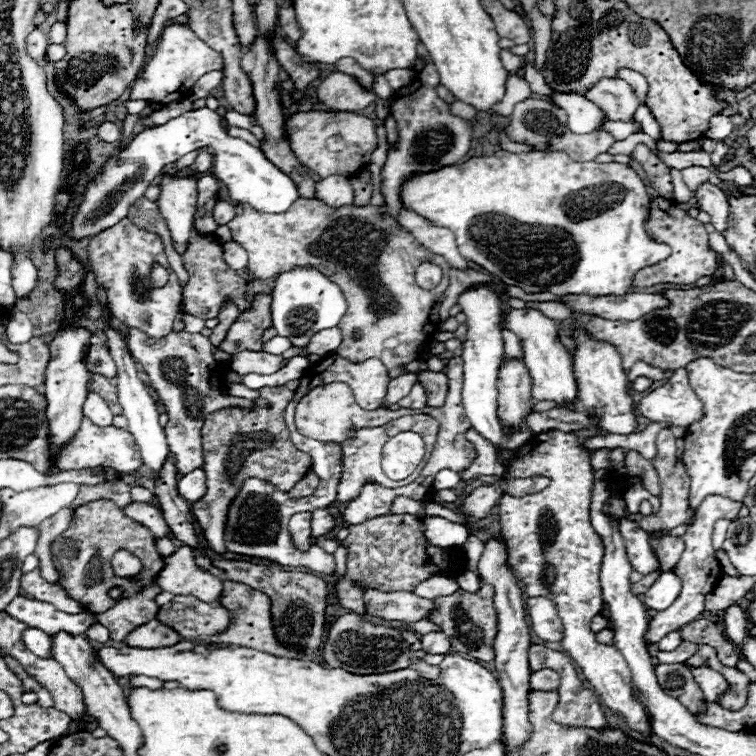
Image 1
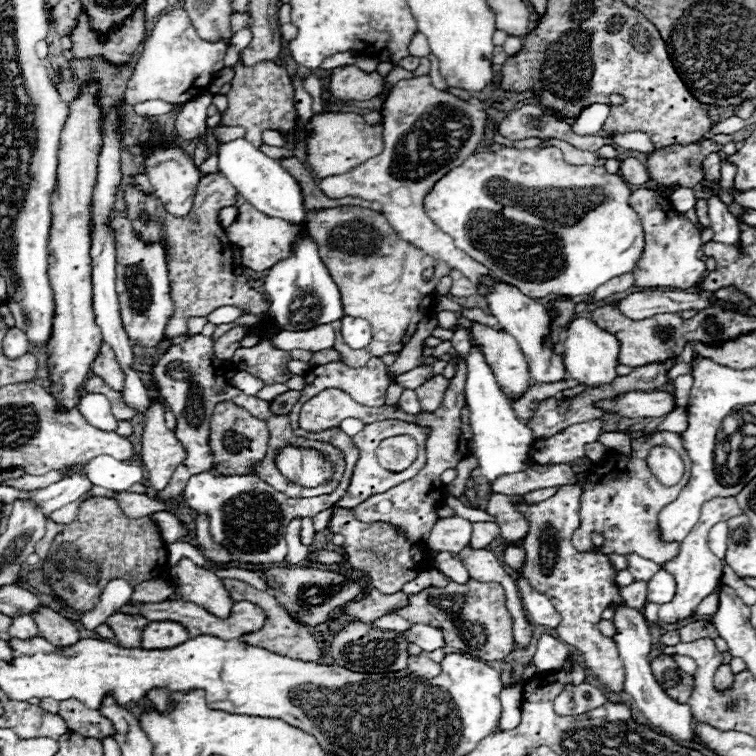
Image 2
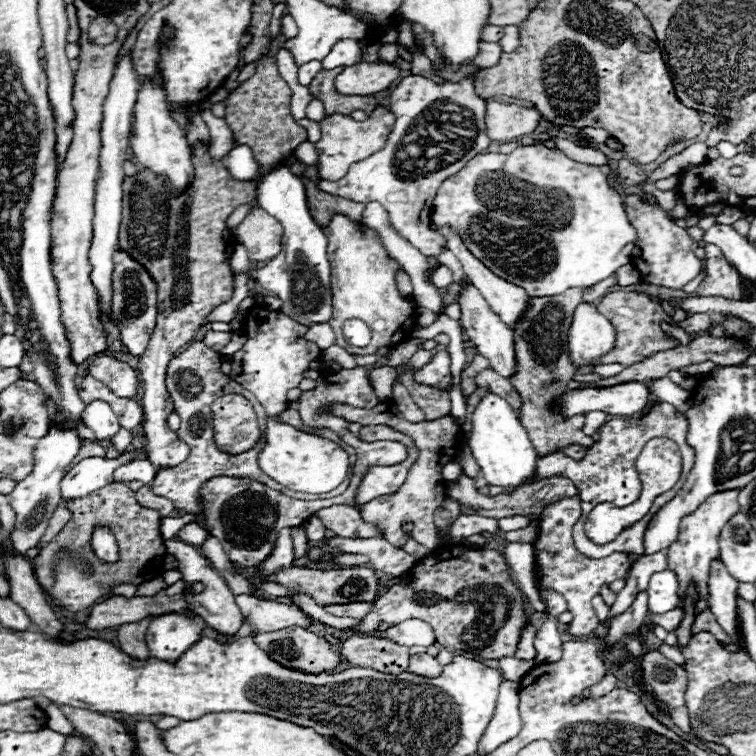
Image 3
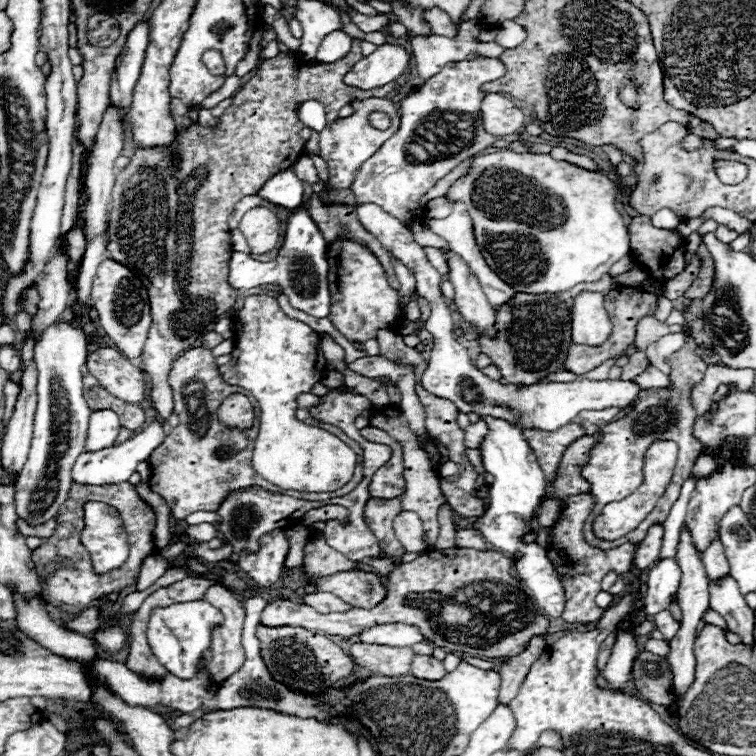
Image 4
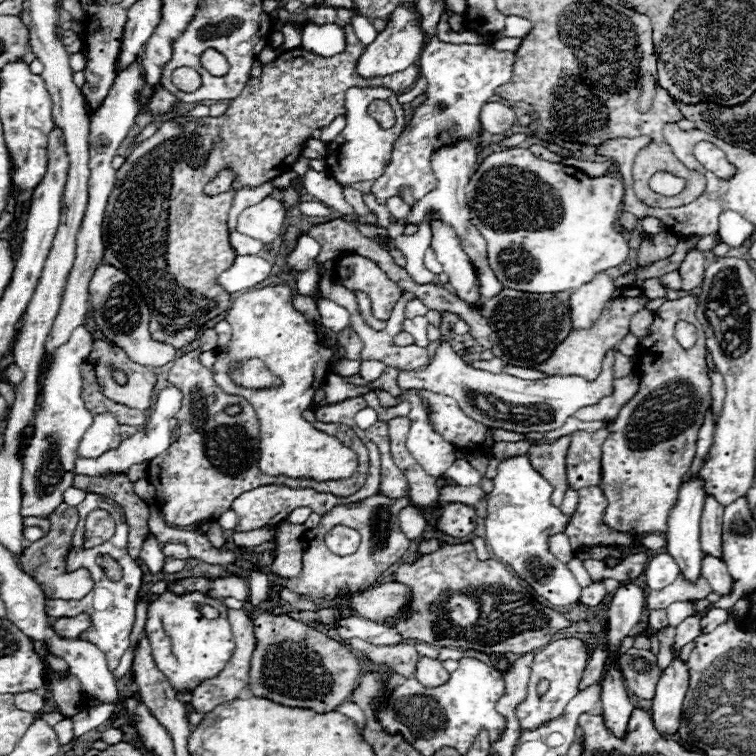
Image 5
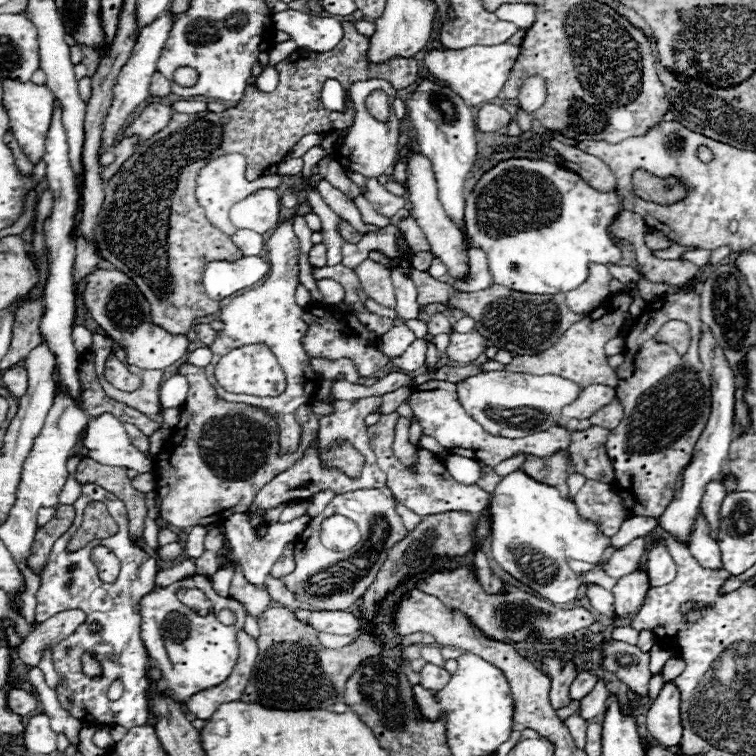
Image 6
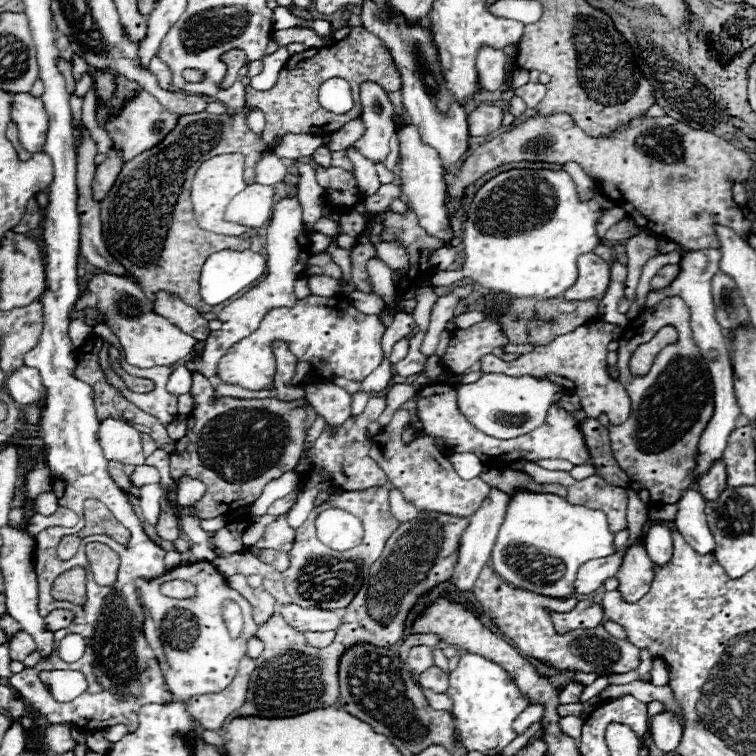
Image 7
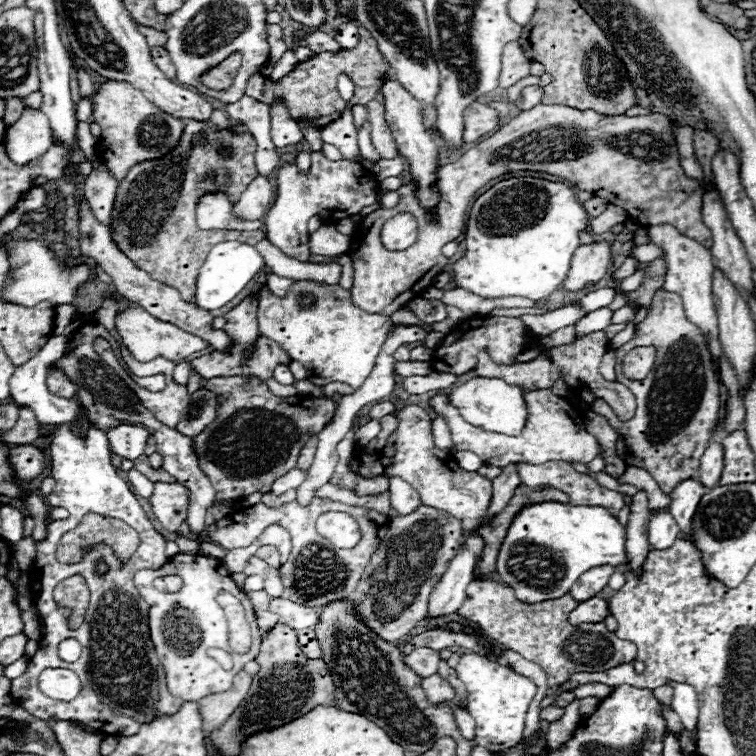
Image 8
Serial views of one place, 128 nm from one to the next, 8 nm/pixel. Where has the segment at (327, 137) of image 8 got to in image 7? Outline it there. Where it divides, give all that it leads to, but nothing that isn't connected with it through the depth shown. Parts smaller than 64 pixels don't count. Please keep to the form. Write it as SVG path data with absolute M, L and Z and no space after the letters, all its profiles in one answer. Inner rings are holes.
M354 146L346 148L346 156L354 164L354 174L356 174L358 184L362 186L364 196L372 196L380 188L380 182L378 182L378 174L374 170L374 164L370 160L366 160L364 156L360 156L358 150L354 150Z

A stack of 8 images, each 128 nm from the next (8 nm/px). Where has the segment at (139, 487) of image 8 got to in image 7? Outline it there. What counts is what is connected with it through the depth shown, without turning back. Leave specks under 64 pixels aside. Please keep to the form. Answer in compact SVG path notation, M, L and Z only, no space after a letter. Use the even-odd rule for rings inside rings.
M146 484L146 486L138 488L138 494L140 494L138 502L140 502L142 516L146 518L146 522L150 522L154 526L158 522L158 514L160 514L162 490L158 484Z

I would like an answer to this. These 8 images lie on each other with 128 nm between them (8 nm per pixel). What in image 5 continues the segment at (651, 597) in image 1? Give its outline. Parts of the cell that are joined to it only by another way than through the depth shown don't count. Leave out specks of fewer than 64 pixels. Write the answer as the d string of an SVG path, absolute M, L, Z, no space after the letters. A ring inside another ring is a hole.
M666 552L656 554L654 558L650 558L646 572L644 572L646 586L652 590L660 590L660 588L672 584L678 578L678 572L680 572L680 568L670 554L666 554ZM691 616L684 619L676 627L676 635L671 651L681 649L683 646L694 640L701 634L701 625L699 616Z

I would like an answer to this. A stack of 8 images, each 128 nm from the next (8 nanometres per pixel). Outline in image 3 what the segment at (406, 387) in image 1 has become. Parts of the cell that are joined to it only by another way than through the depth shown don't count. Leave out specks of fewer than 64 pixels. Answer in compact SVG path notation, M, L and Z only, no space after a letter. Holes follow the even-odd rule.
M440 350L432 356L432 360L416 372L416 382L426 384L438 390L450 390L452 388L452 372L450 372L450 352Z

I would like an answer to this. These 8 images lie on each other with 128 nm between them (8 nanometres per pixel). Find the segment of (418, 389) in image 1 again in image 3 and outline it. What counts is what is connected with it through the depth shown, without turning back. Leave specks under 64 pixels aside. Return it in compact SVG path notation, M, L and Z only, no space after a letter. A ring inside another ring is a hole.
M398 380L392 386L392 400L394 400L396 408L400 410L400 414L406 416L406 420L410 420L410 422L424 422L426 420L422 408L416 406L416 402L412 400L406 386L402 382L398 382Z

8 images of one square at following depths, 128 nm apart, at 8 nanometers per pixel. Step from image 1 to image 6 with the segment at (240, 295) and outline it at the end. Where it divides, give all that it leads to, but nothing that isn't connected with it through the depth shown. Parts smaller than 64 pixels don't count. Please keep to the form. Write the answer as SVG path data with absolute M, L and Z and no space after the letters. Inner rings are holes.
M354 22L344 24L344 38L340 40L338 48L330 52L312 52L306 48L298 48L288 56L284 62L280 62L276 68L280 72L280 84L274 92L266 94L256 90L254 86L246 86L244 98L234 106L224 110L222 114L216 112L198 112L198 116L182 116L174 114L170 124L154 134L150 140L146 140L114 174L112 180L104 184L104 204L98 214L98 228L96 228L96 240L100 246L102 256L114 264L120 272L130 276L144 298L150 302L152 308L152 322L168 330L170 334L188 334L192 328L192 322L200 316L208 316L220 310L220 302L210 300L204 294L202 286L202 272L204 266L212 260L236 260L242 258L240 248L220 230L216 230L212 224L206 222L204 210L196 202L194 190L196 190L196 176L202 164L206 164L212 158L218 158L222 154L230 152L240 152L246 156L246 180L256 180L262 176L262 172L270 164L278 164L286 158L290 148L306 134L316 132L332 132L332 130L344 130L350 128L354 122L354 108L348 106L344 114L338 112L328 112L322 102L320 102L320 92L322 86L328 78L336 78L342 82L344 88L350 88L356 80L370 80L370 78L382 78L388 80L396 90L402 90L410 84L416 82L418 78L418 62L414 58L402 58L396 56L390 62L384 64L370 64L368 60L368 48L370 48L370 38L362 36Z

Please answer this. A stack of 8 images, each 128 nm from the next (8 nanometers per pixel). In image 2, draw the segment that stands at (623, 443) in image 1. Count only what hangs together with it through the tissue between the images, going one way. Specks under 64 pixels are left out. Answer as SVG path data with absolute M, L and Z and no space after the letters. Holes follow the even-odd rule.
M674 408L674 412L670 412L670 416L666 416L664 422L654 432L668 430L668 432L682 434L686 430L686 426L688 426L688 412L686 412L686 408Z

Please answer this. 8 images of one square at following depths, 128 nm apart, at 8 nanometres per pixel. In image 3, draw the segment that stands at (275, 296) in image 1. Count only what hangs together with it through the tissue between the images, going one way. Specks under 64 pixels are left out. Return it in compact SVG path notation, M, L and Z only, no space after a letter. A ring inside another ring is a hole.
M236 146L226 154L226 168L238 180L248 180L258 174L258 166L254 162L252 150L248 146ZM280 166L268 172L260 186L256 188L256 204L280 220L284 226L282 252L262 268L252 268L244 246L236 246L230 268L234 274L246 272L250 280L256 280L268 292L274 292L282 300L282 312L292 316L296 322L310 326L318 322L328 322L332 316L332 288L330 288L330 262L326 258L326 236L322 228L312 220L306 204L304 182L290 172L290 168ZM286 240L286 248L284 248Z

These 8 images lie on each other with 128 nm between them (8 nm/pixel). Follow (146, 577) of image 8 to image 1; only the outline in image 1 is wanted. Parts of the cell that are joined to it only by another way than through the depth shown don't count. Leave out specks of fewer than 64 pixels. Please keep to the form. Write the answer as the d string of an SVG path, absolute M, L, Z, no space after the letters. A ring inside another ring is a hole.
M150 620L138 626L134 632L130 632L124 642L132 648L164 648L178 644L180 640L182 636L174 628L164 626L158 620Z

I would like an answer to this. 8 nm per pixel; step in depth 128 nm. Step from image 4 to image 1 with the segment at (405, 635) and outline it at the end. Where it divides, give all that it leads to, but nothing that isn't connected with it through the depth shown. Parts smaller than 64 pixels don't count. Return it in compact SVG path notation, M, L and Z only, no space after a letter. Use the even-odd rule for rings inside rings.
M428 632L420 638L420 642L422 642L422 650L426 650L428 654L448 654L450 650L448 636L442 632Z

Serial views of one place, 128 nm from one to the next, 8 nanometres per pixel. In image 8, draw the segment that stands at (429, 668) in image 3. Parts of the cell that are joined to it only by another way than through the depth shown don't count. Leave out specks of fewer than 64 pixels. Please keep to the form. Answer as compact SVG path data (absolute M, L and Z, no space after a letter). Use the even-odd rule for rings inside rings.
M440 674L424 678L422 688L424 688L430 704L440 704L440 702L446 702L446 700L454 700L454 696L456 696L454 688Z

